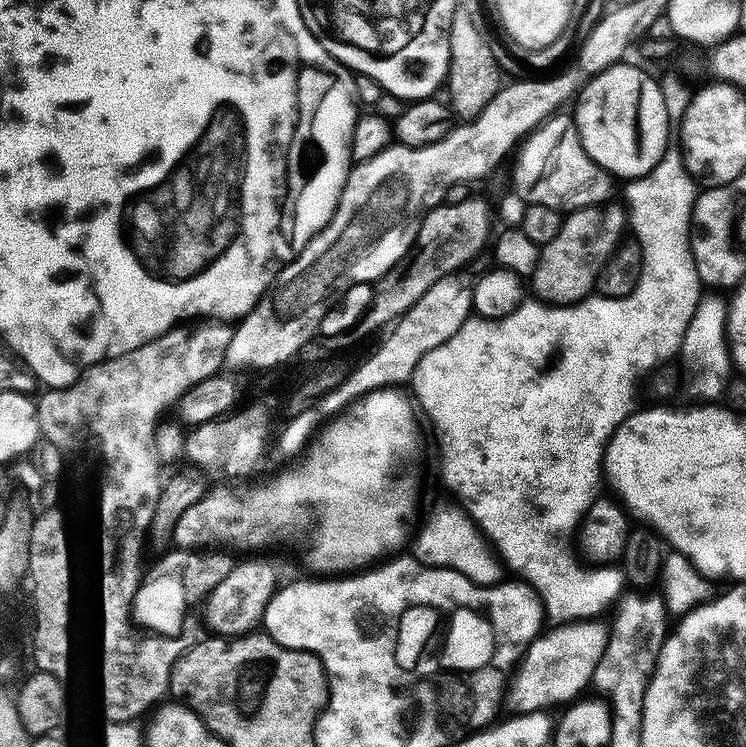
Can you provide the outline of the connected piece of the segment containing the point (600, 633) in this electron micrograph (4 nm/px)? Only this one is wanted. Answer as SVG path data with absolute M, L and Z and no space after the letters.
M568 622L553 627L556 628L553 632L545 631L532 641L506 688L506 704L513 708L511 710L513 713L543 712L553 710L552 708L558 707L559 704L568 706L583 693L580 691L584 687L589 687L592 684L592 675L606 650L606 642L608 641L608 628L598 623L600 622Z

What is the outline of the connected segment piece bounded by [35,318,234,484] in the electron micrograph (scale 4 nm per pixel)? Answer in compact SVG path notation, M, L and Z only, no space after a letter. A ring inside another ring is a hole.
M204 318L191 326L177 326L163 332L158 338L138 346L138 350L130 350L130 354L122 354L118 358L110 358L101 364L90 366L68 388L50 388L41 391L40 400L35 401L41 437L54 442L54 446L58 446L58 450L63 453L72 452L72 448L76 448L76 461L71 464L73 469L84 464L84 460L92 464L92 456L104 456L104 464L112 468L112 480L128 476L128 472L124 472L124 464L132 468L132 484L136 484L136 476L140 476L140 472L148 472L148 480L152 480L152 456L158 451L156 429L165 419L164 411L171 404L172 407L179 405L180 399L191 388L217 375L225 367L224 359L233 331L231 323L217 318ZM52 404L60 404L60 408L56 408L56 412L60 412L60 424L52 424L52 420L48 420Z

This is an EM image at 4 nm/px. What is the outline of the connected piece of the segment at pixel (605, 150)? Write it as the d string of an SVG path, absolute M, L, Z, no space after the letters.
M628 63L611 64L609 68L602 69L597 76L589 79L574 100L574 105L576 104L574 123L586 154L599 168L603 168L616 178L645 176L668 149L668 118L661 81Z

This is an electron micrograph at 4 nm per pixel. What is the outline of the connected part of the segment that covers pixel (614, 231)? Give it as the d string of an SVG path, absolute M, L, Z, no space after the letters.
M605 203L603 206L577 208L564 216L555 238L550 238L540 249L538 266L530 277L530 288L546 304L577 304L595 289L598 274L606 266L621 243L630 216L625 205Z

